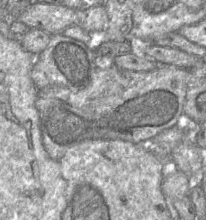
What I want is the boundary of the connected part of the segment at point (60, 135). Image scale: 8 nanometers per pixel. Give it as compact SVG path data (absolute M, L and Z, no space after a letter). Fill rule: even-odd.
M108 65L106 67L97 68L90 84L80 90L80 91L72 91L66 87L62 86L51 86L38 90L37 99L35 102L35 106L39 112L40 116L40 128L42 133L42 141L45 150L48 155L54 159L59 161L65 153L75 145L85 141L85 140L124 140L129 141L134 144L145 144L147 145L148 141L154 138L157 134L162 132L165 129L171 128L175 126L178 118L184 113L183 108L186 100L186 92L187 92L187 83L189 80L189 70L185 68L178 68L174 66L167 65L159 65L154 70L148 72L135 72L131 70L123 70L118 68L117 66Z

